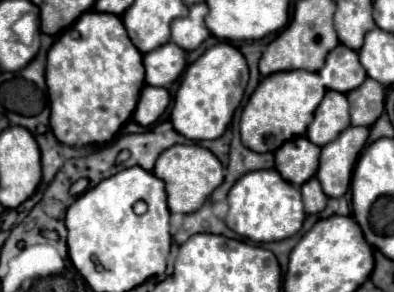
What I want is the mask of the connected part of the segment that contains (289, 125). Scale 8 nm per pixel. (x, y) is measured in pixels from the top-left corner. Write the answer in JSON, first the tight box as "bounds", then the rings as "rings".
{"bounds":[240,71,326,153],"rings":[[[282,71],[264,77],[256,87],[256,91],[252,93],[252,97],[248,99],[246,107],[242,109],[242,119],[240,119],[242,143],[252,151],[272,153],[282,143],[286,143],[286,139],[296,139],[298,135],[304,135],[324,93],[326,87],[318,73]]]}

